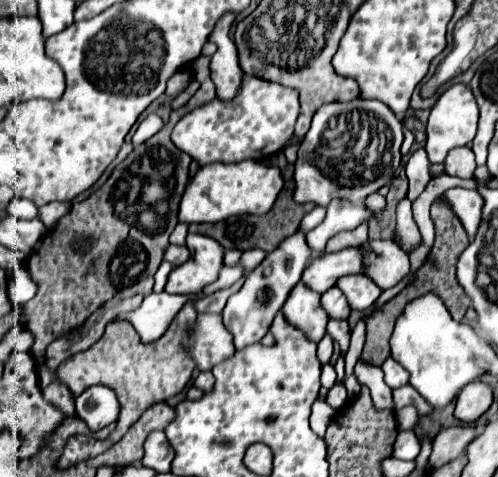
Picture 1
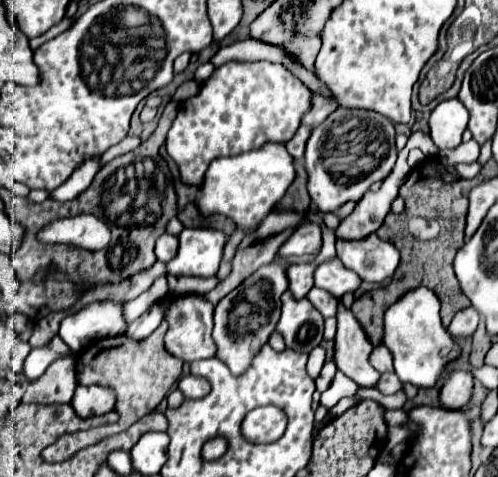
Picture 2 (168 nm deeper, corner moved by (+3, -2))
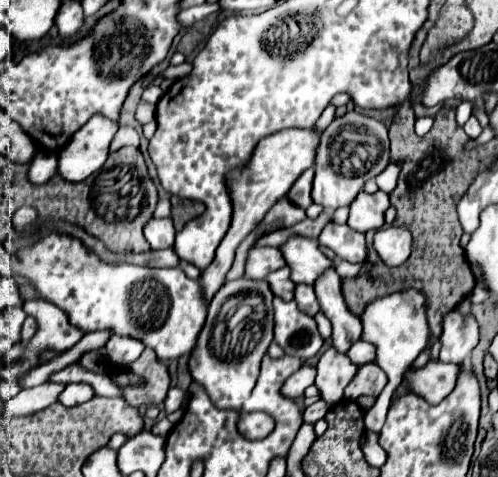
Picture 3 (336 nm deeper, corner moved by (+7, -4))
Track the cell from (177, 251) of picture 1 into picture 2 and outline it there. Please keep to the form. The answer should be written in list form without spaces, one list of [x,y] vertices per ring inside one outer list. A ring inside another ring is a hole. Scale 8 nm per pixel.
[[[165,232],[165,234],[161,234],[161,236],[157,238],[157,244],[155,244],[155,256],[157,256],[157,260],[161,260],[161,262],[169,262],[169,260],[175,258],[177,248],[179,248],[177,236]]]

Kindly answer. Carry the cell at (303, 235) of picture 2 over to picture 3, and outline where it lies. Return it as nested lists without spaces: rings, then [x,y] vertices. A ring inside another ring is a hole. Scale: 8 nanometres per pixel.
[[[259,246],[259,248],[253,248],[249,252],[245,276],[253,278],[253,280],[263,280],[263,278],[267,278],[269,272],[279,270],[283,266],[285,266],[285,258],[281,256],[279,248]]]

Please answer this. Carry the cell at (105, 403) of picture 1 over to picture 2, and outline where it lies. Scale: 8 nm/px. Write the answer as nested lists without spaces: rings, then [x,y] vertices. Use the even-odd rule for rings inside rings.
[[[79,384],[71,400],[71,406],[81,418],[107,414],[109,410],[115,408],[113,390],[105,390],[103,386],[81,386]]]

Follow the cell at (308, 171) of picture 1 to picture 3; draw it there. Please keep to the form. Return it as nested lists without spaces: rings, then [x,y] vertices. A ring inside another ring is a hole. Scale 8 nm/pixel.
[[[355,110],[337,116],[323,132],[321,144],[317,146],[317,162],[315,162],[315,178],[311,198],[315,204],[337,210],[341,206],[349,206],[357,192],[369,178],[375,178],[389,166],[389,136],[387,128],[365,114]],[[357,158],[357,162],[353,160]]]

